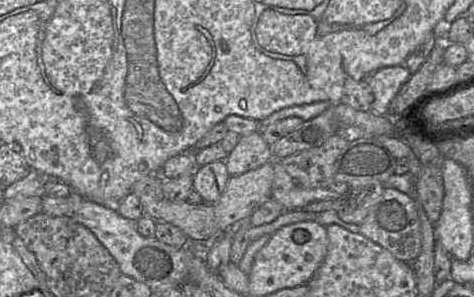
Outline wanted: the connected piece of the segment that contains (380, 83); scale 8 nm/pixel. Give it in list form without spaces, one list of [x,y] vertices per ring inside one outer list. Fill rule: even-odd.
[[[404,64],[386,66],[370,75],[367,82],[373,93],[371,111],[387,115],[391,101],[410,76]]]

